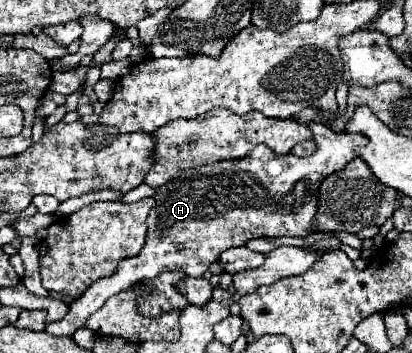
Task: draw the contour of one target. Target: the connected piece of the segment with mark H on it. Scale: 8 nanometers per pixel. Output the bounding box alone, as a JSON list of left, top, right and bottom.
[45,122,369,336]

